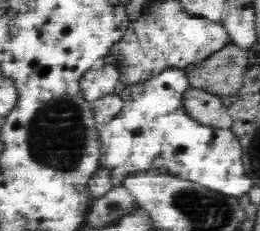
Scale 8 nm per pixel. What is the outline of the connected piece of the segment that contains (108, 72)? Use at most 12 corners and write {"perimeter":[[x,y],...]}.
{"perimeter":[[99,64],[81,77],[85,101],[113,94],[117,67]]}

